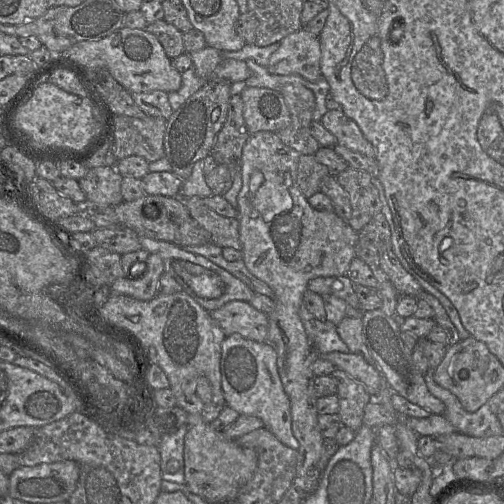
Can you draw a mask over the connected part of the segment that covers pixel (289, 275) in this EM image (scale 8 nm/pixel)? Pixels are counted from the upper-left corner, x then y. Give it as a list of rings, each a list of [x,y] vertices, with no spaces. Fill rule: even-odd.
[[[259,131],[246,141],[240,159],[242,187],[237,197],[239,239],[242,260],[256,278],[265,282],[274,293],[274,309],[268,314],[267,342],[277,352],[277,367],[284,391],[290,400],[292,432],[299,443],[297,449],[296,476],[293,484],[306,495],[318,487],[321,473],[318,461],[321,457],[324,438],[318,426],[316,409],[317,395],[314,388],[314,374],[311,370],[316,353],[299,317],[303,294],[308,290],[310,280],[317,277],[343,276],[347,274],[351,261],[356,257],[358,233],[334,211],[318,211],[308,202],[297,184],[297,169],[301,154],[286,146],[275,132]]]

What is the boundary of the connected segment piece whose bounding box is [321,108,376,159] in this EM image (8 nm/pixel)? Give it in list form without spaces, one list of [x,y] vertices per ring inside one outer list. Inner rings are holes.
[[[341,108],[328,110],[321,119],[322,125],[337,139],[337,144],[372,159],[376,159],[376,150],[364,137],[356,122],[345,115]]]

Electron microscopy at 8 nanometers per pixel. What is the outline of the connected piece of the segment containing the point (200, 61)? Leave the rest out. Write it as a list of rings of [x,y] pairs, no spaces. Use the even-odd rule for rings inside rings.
[[[208,45],[192,52],[190,57],[197,76],[208,81],[225,79],[234,83],[245,81],[250,76],[246,61],[226,58],[223,51]]]

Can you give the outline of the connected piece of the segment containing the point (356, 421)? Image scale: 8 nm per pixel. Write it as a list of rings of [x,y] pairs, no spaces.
[[[335,369],[331,376],[336,381],[339,411],[342,426],[357,432],[363,424],[364,409],[374,398],[365,387],[348,376],[344,371]]]

